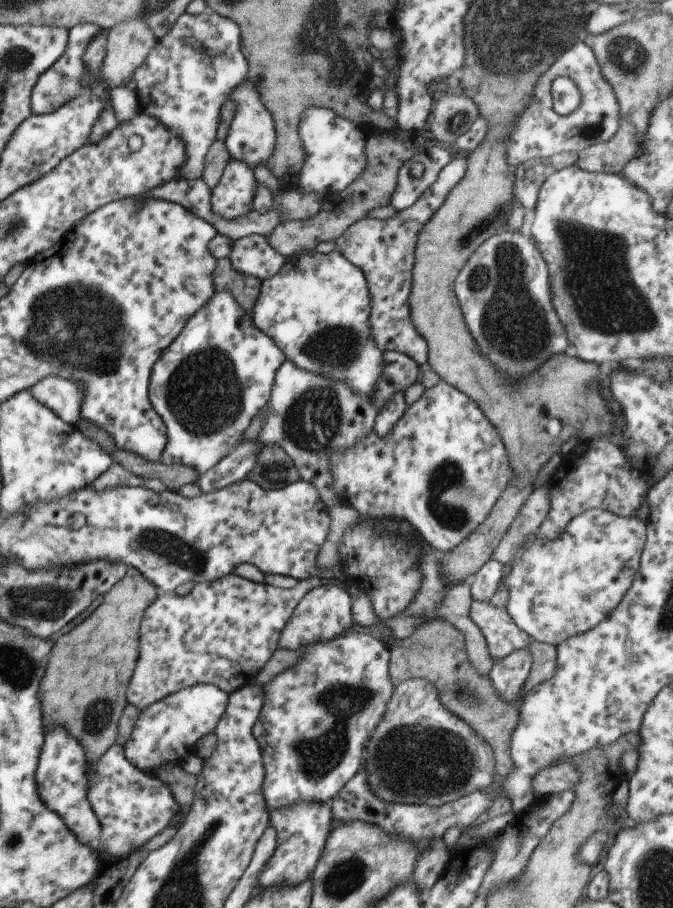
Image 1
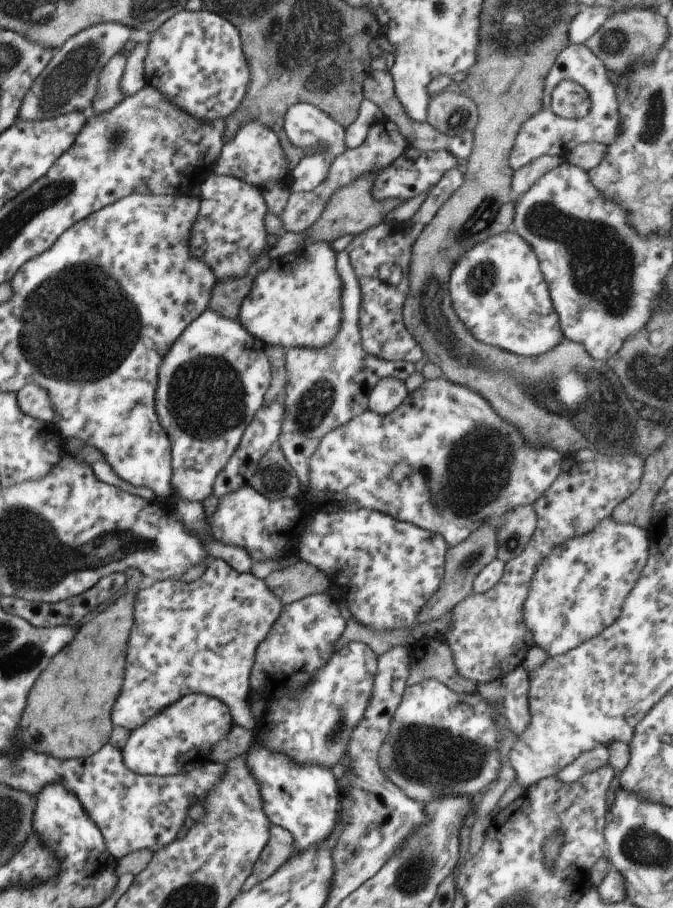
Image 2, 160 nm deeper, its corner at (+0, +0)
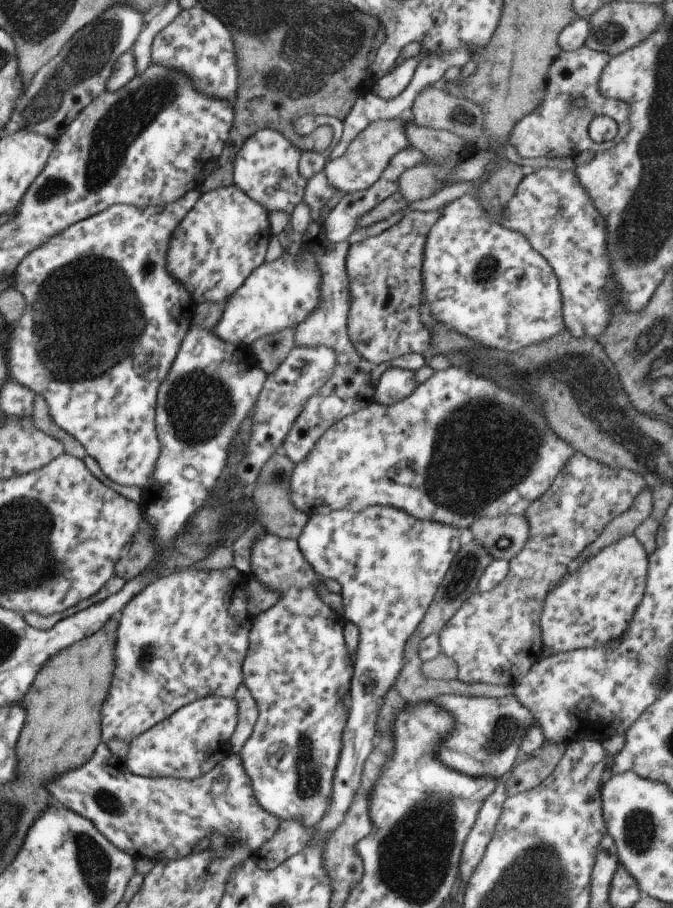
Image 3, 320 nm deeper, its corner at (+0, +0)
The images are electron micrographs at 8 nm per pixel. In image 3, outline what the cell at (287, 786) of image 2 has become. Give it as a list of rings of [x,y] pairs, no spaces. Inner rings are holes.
[[[265,532],[263,536],[257,538],[255,544],[251,544],[251,550],[249,550],[250,558],[250,574],[255,576],[265,588],[269,590],[275,590],[276,594],[279,594],[279,600],[271,606],[268,610],[261,612],[259,615],[253,616],[253,624],[248,634],[248,650],[241,666],[243,674],[242,685],[247,688],[251,698],[257,706],[258,716],[253,725],[249,729],[247,738],[243,739],[243,746],[237,752],[241,766],[249,782],[251,784],[252,798],[255,798],[255,802],[261,806],[261,809],[271,816],[281,820],[297,820],[301,822],[305,828],[316,828],[321,818],[326,814],[327,806],[332,792],[332,779],[335,771],[335,764],[337,764],[337,758],[339,758],[339,748],[341,748],[341,736],[345,722],[347,721],[347,695],[350,688],[351,681],[351,660],[349,660],[349,654],[347,654],[347,648],[343,641],[343,617],[336,614],[327,604],[323,604],[317,594],[317,580],[319,577],[315,575],[313,569],[303,556],[299,552],[299,548],[295,541],[281,539]]]

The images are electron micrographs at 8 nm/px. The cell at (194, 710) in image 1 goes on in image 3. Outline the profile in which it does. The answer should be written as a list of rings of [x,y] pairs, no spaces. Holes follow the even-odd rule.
[[[207,696],[175,710],[129,743],[121,764],[132,775],[193,779],[205,774],[219,759],[232,753],[229,738],[237,721],[237,704],[233,698]]]

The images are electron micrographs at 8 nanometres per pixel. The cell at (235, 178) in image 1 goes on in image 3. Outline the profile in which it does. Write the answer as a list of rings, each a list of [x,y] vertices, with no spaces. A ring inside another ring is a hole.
[[[232,183],[230,186],[221,186],[200,194],[195,206],[185,214],[183,220],[178,226],[175,226],[171,234],[165,266],[167,266],[167,272],[173,274],[173,278],[177,278],[177,282],[185,286],[185,290],[198,304],[222,302],[243,285],[253,270],[264,264],[264,256],[270,238],[268,211],[263,206],[259,206],[259,202],[243,194],[243,190],[239,190]]]

